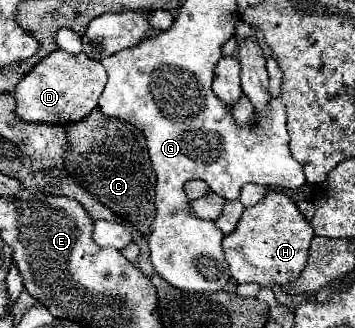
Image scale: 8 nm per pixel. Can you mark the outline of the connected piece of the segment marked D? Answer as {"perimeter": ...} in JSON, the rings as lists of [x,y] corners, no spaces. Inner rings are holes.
{"perimeter":[[[54,50],[50,52],[46,58],[42,58],[16,86],[16,116],[24,122],[56,122],[56,124],[72,124],[72,122],[80,122],[82,118],[86,118],[96,106],[98,106],[98,98],[102,94],[106,82],[106,70],[104,66],[100,66],[98,60],[88,58],[84,52],[80,54],[68,54],[62,50]]]}

